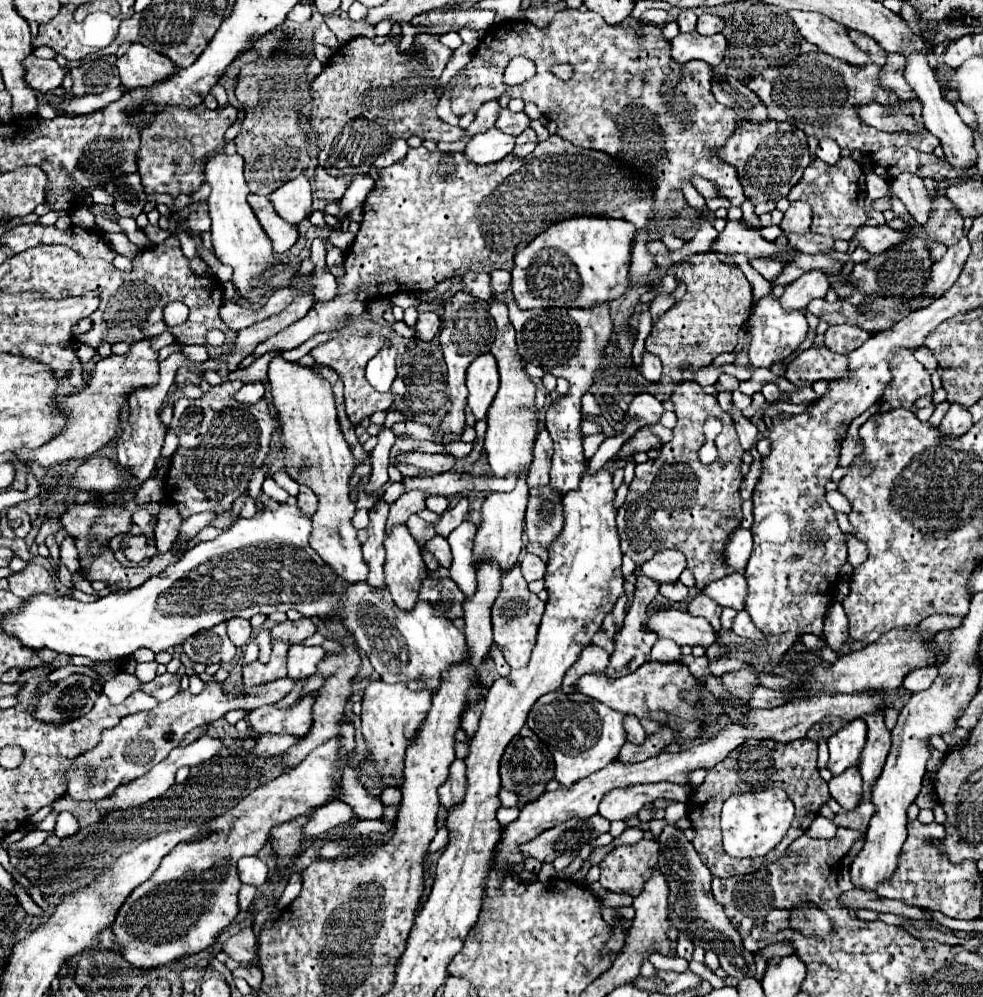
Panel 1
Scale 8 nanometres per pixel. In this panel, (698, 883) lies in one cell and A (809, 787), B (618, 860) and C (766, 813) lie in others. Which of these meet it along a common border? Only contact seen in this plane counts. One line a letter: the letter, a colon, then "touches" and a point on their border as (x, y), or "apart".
A: touches (701, 860)
B: touches (657, 853)
C: apart

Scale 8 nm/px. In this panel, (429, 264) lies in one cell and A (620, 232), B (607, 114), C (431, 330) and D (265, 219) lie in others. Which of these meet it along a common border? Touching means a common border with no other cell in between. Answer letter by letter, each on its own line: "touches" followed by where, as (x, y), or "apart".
A: touches (568, 219)
B: touches (590, 148)
C: apart
D: apart

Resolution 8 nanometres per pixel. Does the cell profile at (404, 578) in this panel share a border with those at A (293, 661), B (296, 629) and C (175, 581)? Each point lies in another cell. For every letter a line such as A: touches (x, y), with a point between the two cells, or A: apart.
A: apart
B: apart
C: touches (396, 603)

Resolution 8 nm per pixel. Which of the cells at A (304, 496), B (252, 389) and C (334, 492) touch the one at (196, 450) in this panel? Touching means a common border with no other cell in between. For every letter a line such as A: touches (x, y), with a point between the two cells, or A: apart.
A: apart
B: touches (243, 403)
C: touches (275, 419)

